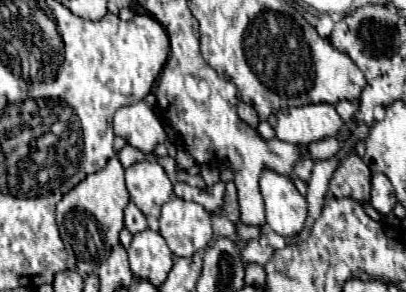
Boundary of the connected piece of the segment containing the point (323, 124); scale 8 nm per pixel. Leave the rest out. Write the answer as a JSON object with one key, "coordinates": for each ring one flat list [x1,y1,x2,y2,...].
{"coordinates":[[305,104,277,112,275,135,291,144,311,144,337,136,343,128,333,104]]}

